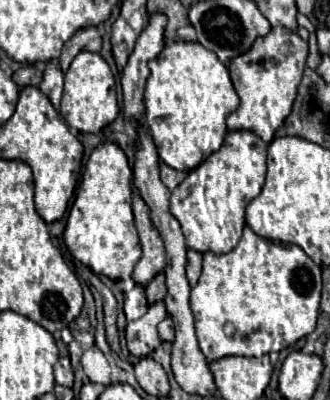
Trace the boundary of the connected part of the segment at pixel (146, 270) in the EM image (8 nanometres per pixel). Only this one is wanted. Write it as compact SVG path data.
M134 194L132 208L134 208L134 222L138 228L138 236L140 236L140 246L142 246L142 258L136 264L132 278L134 278L134 282L146 286L166 266L164 242L162 242L158 230L154 228L152 220L150 220L150 214L148 214L144 200L138 194Z

